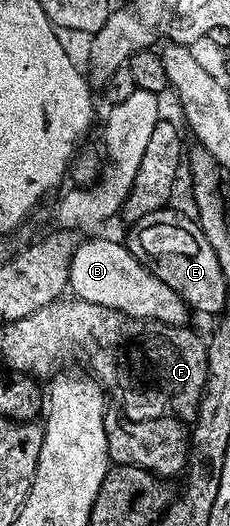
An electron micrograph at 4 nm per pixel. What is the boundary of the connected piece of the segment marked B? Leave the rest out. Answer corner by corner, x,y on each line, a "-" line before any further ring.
95,236
79,242
70,260
69,290
75,298
105,309
118,310
130,318
148,319
170,326
183,326
188,307
182,297
142,265
123,242

